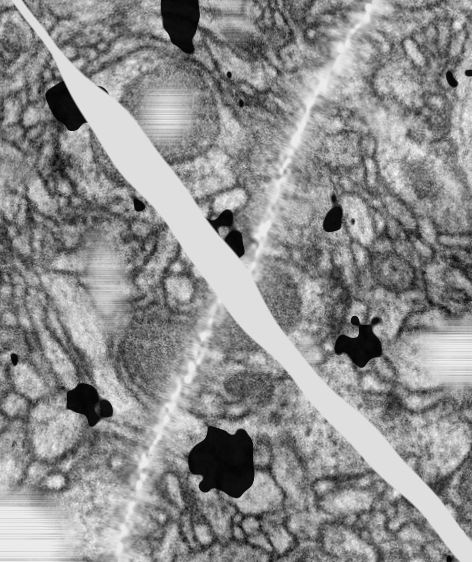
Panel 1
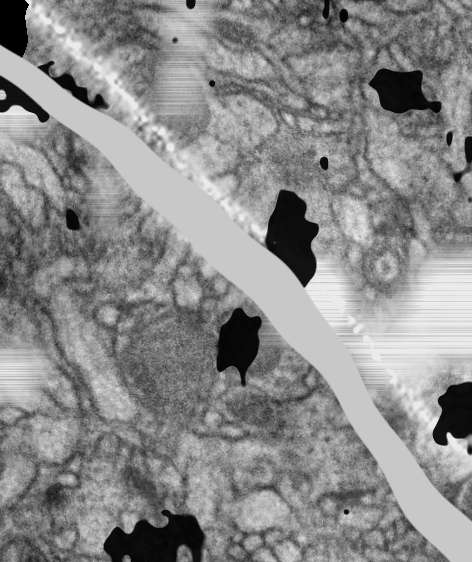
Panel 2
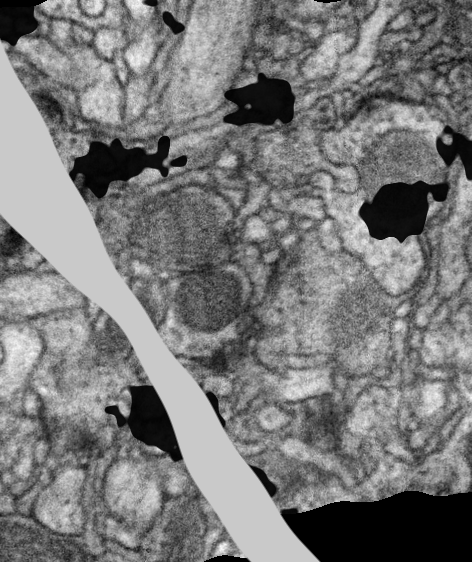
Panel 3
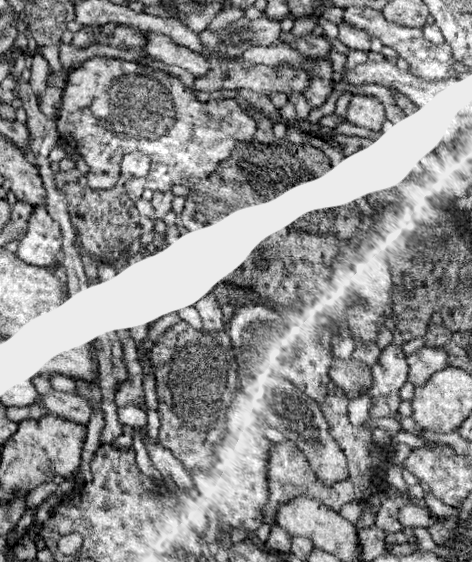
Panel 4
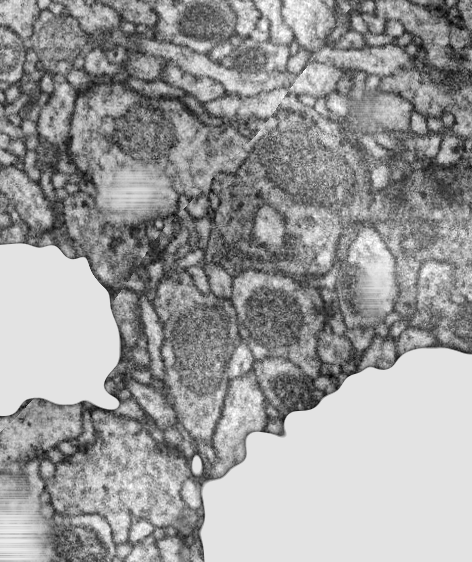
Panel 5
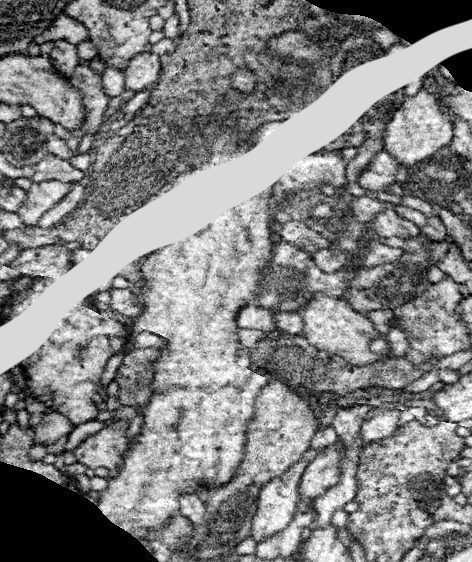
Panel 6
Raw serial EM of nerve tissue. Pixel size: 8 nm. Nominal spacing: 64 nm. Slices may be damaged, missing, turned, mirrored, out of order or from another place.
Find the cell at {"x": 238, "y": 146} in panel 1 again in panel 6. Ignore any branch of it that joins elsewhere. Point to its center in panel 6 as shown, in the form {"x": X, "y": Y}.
{"x": 66, "y": 353}

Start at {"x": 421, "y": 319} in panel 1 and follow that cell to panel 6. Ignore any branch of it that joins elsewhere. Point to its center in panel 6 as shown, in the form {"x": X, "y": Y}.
{"x": 381, "y": 172}

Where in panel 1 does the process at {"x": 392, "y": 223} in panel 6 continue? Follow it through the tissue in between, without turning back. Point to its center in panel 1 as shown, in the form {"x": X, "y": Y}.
{"x": 388, "y": 308}

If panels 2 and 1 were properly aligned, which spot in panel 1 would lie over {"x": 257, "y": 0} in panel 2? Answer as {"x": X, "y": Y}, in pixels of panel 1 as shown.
{"x": 267, "y": 11}

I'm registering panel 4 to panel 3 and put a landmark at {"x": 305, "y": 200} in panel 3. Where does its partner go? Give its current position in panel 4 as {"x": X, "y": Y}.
{"x": 153, "y": 208}

